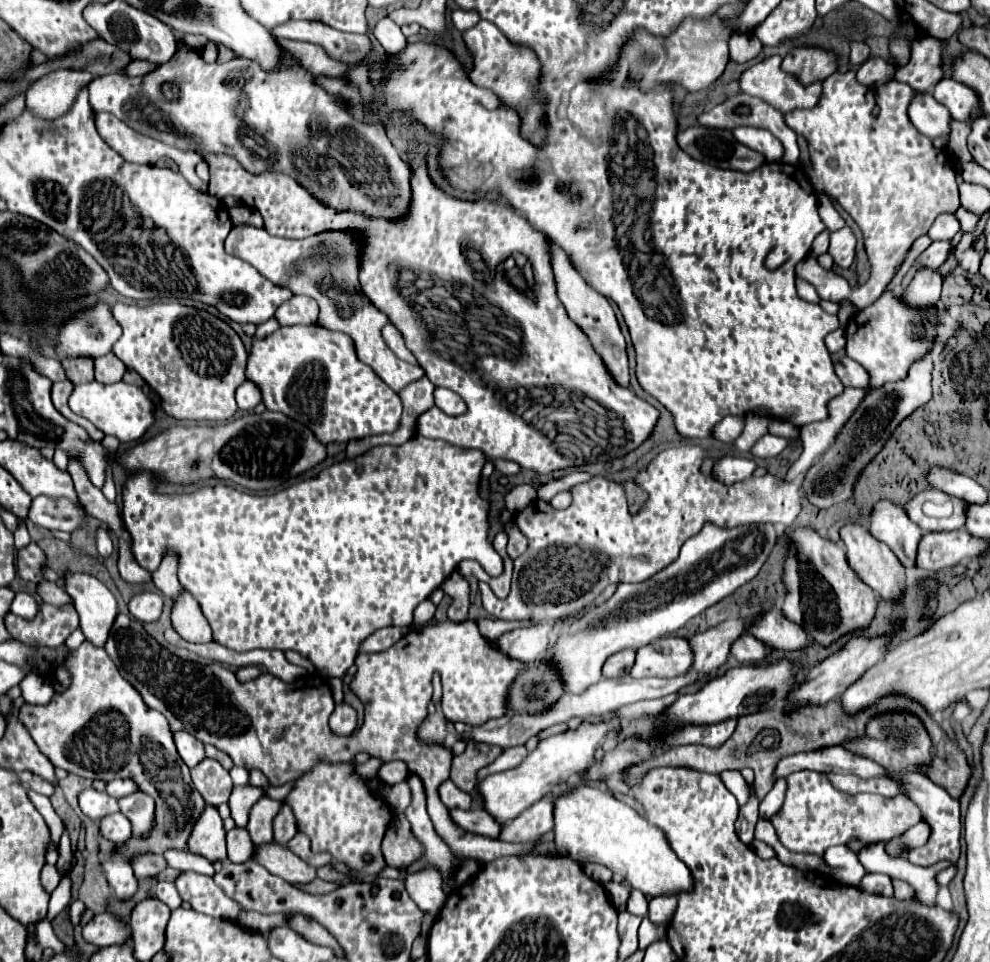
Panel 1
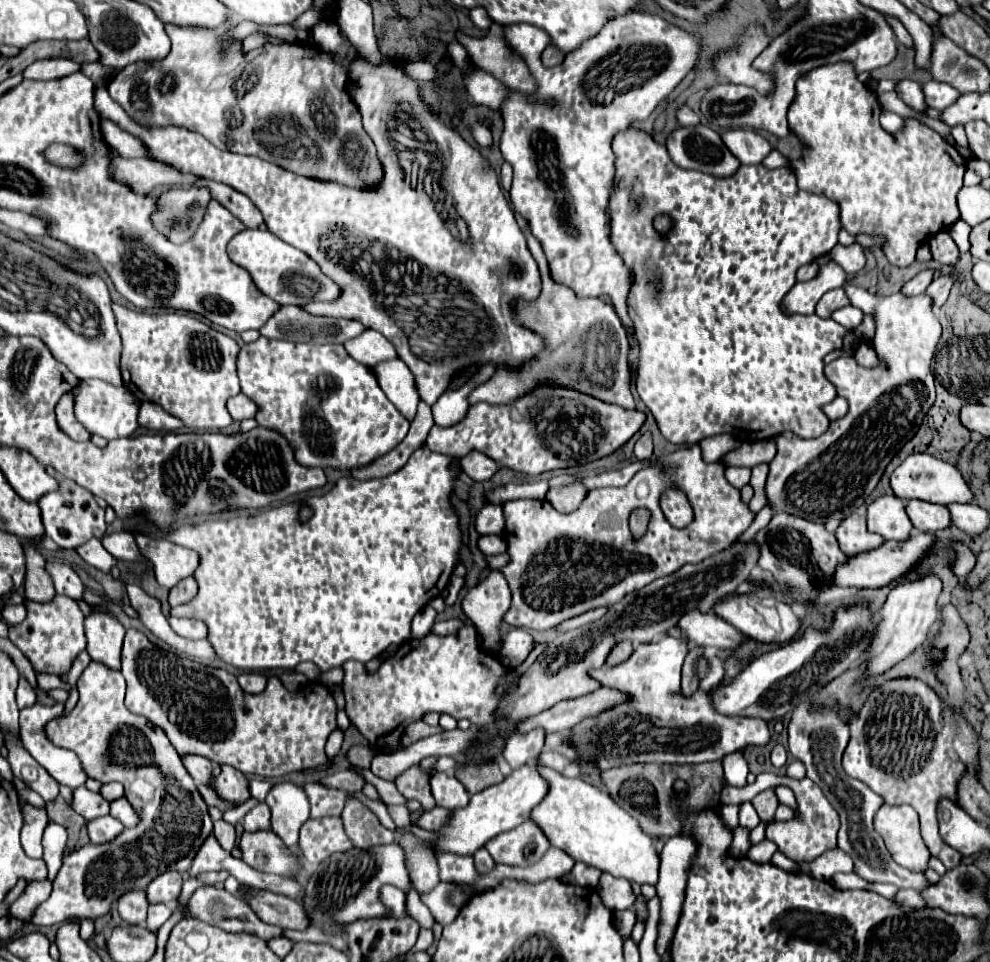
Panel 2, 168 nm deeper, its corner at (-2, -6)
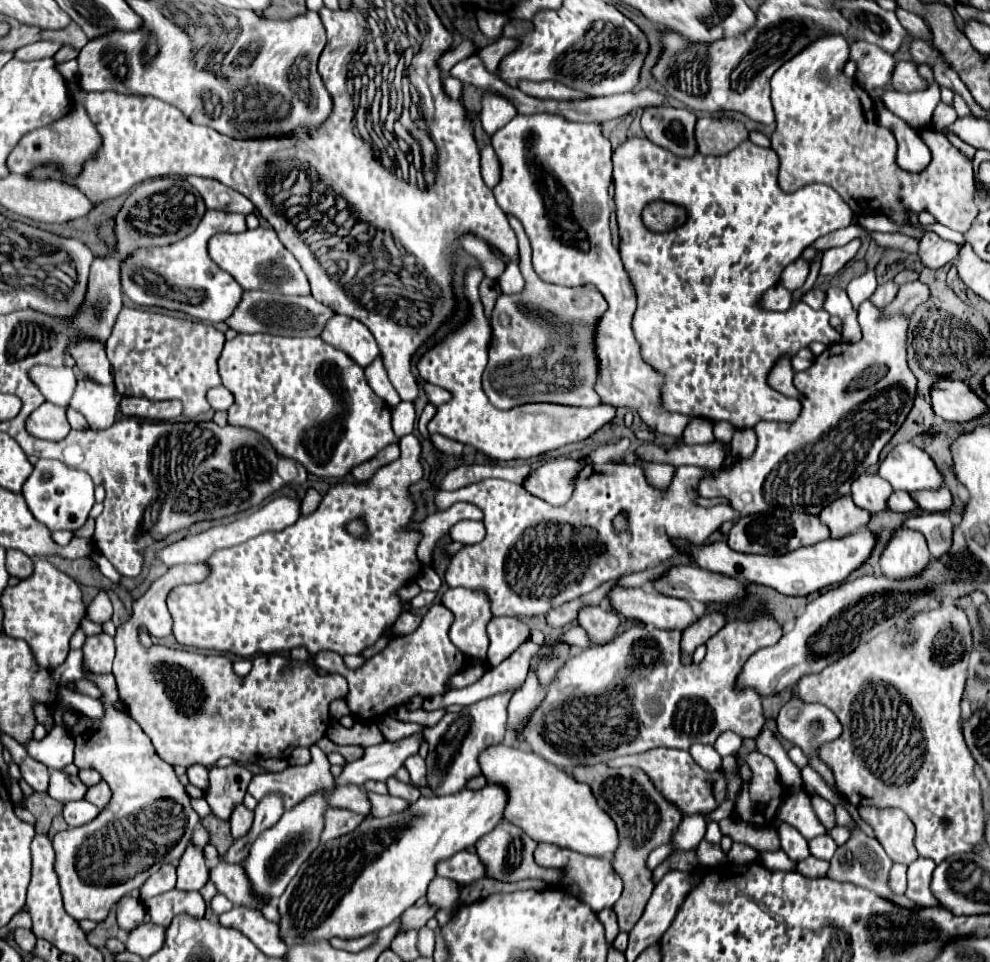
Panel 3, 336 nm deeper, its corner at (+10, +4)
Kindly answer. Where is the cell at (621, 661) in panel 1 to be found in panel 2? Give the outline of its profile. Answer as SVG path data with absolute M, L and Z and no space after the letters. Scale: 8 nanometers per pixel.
M619 643L617 647L613 647L613 651L611 651L611 655L609 655L609 659L607 659L605 667L621 665L625 659L629 659L629 655L631 655L631 653L633 653L631 643Z

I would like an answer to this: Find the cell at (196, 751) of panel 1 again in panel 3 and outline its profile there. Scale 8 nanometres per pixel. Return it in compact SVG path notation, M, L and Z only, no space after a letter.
M193 765L187 769L187 777L189 777L189 783L199 787L201 791L205 791L209 787L209 777L207 777L207 769L203 765Z

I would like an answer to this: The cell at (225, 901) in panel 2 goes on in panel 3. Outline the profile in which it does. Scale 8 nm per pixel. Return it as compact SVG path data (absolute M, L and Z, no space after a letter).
M215 895L213 901L211 901L211 907L215 911L215 915L221 915L225 911L229 911L233 907L233 903L227 899L227 897L221 897L221 895Z

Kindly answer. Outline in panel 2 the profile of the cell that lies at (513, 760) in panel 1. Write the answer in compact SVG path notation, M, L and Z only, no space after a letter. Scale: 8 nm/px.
M531 731L529 735L511 735L503 747L503 759L509 763L511 769L519 769L523 763L541 753L543 741L543 731Z

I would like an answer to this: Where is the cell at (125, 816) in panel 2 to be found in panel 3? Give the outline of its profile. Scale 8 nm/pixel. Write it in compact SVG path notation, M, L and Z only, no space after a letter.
M99 781L97 785L93 785L93 787L87 789L85 799L87 799L89 803L93 803L95 807L103 809L103 807L109 803L109 799L111 799L111 789L109 789L109 785L107 785L105 781Z

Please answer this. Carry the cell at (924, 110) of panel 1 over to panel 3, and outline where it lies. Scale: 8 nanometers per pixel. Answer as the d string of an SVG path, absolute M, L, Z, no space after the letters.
M851 41L849 43L849 61L857 65L855 79L869 93L871 89L887 85L895 59L891 53L879 49L867 41Z

